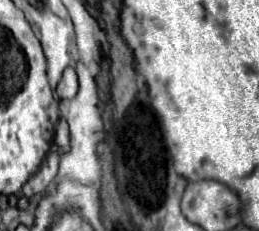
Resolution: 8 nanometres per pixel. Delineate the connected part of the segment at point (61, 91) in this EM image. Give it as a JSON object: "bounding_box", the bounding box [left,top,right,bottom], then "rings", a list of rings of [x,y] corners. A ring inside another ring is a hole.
{"bounding_box":[55,66,79,100],"rings":[[[69,66],[69,68],[65,68],[65,72],[63,72],[63,76],[61,76],[59,84],[57,84],[55,96],[57,96],[59,100],[69,100],[69,98],[73,98],[73,96],[77,94],[77,90],[79,90],[77,72],[75,72],[73,66]]]}

